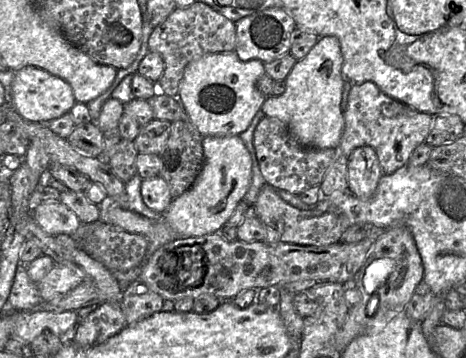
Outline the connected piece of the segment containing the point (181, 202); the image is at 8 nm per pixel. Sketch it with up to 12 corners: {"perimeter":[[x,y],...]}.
{"perimeter":[[239,135],[203,137],[192,186],[162,214],[179,238],[218,233],[252,177]]}

